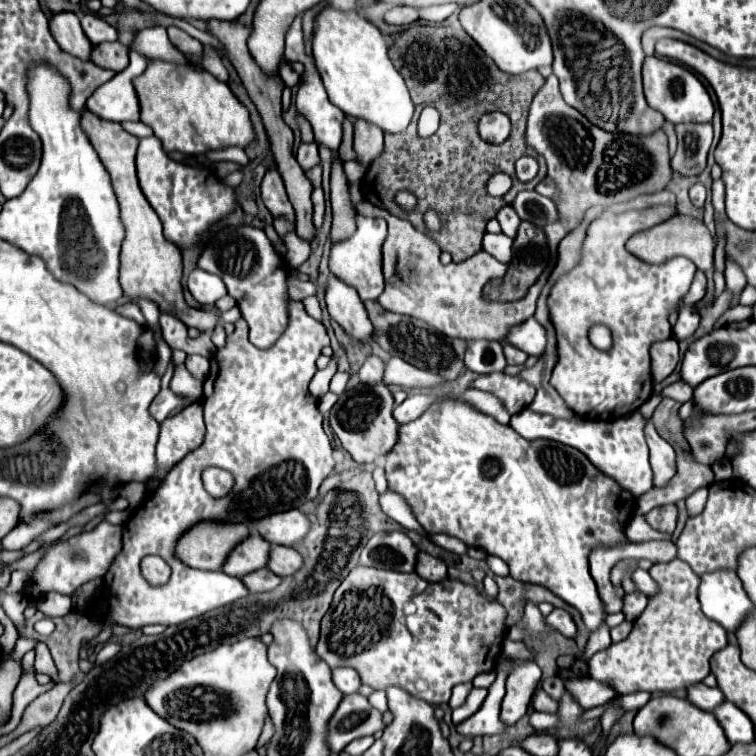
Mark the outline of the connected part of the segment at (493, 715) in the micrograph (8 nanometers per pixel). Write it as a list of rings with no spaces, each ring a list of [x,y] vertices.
[[[508,658],[504,666],[500,666],[496,670],[496,680],[494,684],[488,688],[488,696],[484,700],[484,704],[480,706],[480,710],[476,714],[472,714],[470,718],[466,718],[464,722],[460,722],[456,726],[456,732],[468,738],[474,736],[486,736],[486,734],[498,734],[502,732],[506,726],[500,722],[500,702],[504,698],[504,682],[508,678],[510,668],[514,668],[520,660],[512,660]]]

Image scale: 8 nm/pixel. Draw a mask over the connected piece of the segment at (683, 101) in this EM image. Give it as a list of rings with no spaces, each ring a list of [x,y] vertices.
[[[646,56],[644,66],[642,66],[642,78],[644,78],[644,96],[646,102],[662,112],[662,116],[672,122],[672,124],[682,124],[682,122],[710,122],[714,114],[714,104],[702,86],[702,82],[684,66],[660,60],[656,56]]]

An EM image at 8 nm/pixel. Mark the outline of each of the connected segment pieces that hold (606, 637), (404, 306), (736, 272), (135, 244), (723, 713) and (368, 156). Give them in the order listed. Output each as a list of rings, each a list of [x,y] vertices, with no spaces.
[[[600,626],[598,628],[598,632],[594,632],[594,634],[590,634],[590,640],[588,640],[588,646],[586,646],[586,650],[584,650],[584,656],[582,656],[582,660],[584,662],[588,662],[596,652],[600,652],[600,650],[604,650],[604,648],[608,648],[612,644],[612,640],[610,640],[610,634],[608,634],[608,626]]]
[[[356,204],[358,214],[384,218],[388,222],[388,238],[384,242],[384,280],[386,288],[380,294],[378,302],[388,310],[404,316],[412,316],[432,324],[438,332],[450,338],[462,340],[504,340],[508,330],[516,324],[528,320],[536,310],[536,298],[542,288],[542,280],[532,284],[528,294],[514,302],[488,302],[482,296],[482,288],[488,277],[498,277],[506,273],[507,264],[498,262],[490,254],[482,250],[460,264],[442,264],[438,244],[418,232],[408,220],[388,214],[384,208],[376,208],[374,204]]]
[[[726,258],[726,286],[730,288],[732,294],[740,294],[746,286],[746,280],[744,280],[744,272],[740,272],[740,266],[738,264],[732,264],[732,260]]]
[[[82,110],[82,128],[84,134],[88,136],[90,144],[100,156],[100,162],[108,170],[112,178],[112,188],[116,194],[116,200],[120,204],[120,218],[126,228],[126,238],[122,242],[122,254],[120,254],[120,284],[124,290],[126,298],[146,298],[158,304],[160,312],[172,314],[174,318],[182,320],[188,328],[196,328],[200,332],[210,332],[218,324],[216,314],[204,312],[198,308],[190,308],[184,298],[180,296],[180,280],[182,280],[182,252],[176,248],[172,242],[168,242],[162,234],[162,222],[152,212],[152,206],[144,198],[138,178],[136,178],[136,148],[138,148],[138,138],[128,134],[120,124],[116,122],[106,122],[98,118],[96,114]]]
[[[724,702],[724,704],[720,704],[720,708],[712,710],[712,714],[720,722],[720,726],[724,728],[724,734],[728,736],[730,744],[736,744],[736,742],[748,744],[754,740],[752,722],[736,704]]]
[[[358,118],[354,124],[354,150],[358,154],[358,162],[365,170],[382,152],[382,148],[384,148],[384,132],[374,124],[368,124],[368,120]]]

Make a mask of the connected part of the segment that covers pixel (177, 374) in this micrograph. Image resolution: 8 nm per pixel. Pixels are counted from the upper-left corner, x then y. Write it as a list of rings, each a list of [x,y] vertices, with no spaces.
[[[178,366],[178,368],[174,370],[170,388],[172,388],[172,392],[186,396],[190,402],[194,402],[194,400],[198,400],[198,398],[202,396],[202,380],[196,380],[196,378],[186,370],[186,366]]]

